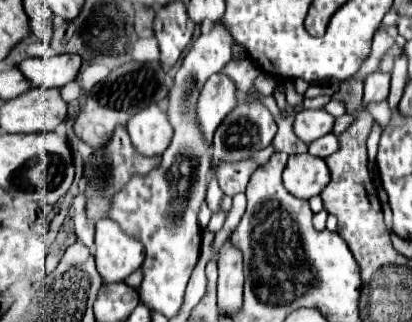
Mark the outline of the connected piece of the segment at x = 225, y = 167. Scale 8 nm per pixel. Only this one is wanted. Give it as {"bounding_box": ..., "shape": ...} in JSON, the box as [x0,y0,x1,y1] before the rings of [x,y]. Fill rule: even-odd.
{"bounding_box":[215,159,257,195],"shape":[[[249,159],[239,161],[239,163],[223,161],[223,163],[215,165],[215,177],[225,195],[235,195],[235,193],[245,191],[247,181],[255,169],[257,169],[255,163]]]}

